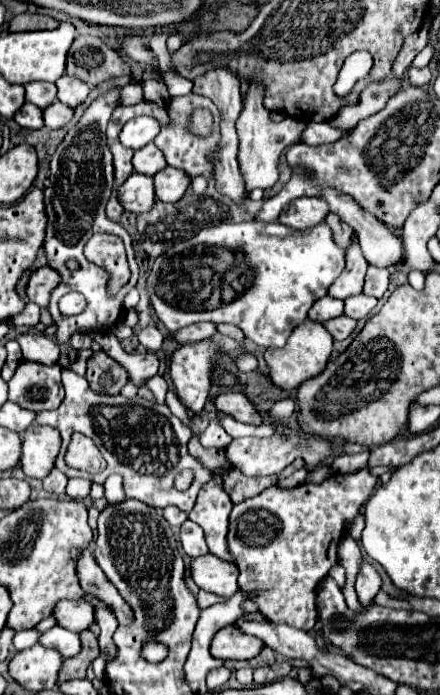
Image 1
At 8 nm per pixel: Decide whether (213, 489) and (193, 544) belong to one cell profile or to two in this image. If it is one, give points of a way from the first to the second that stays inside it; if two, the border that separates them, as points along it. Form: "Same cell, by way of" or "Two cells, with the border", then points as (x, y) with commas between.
Two cells, with the border (186, 517), (190, 519), (190, 521), (196, 523), (196, 525), (199, 525), (204, 530), (205, 540), (208, 544), (209, 552)

